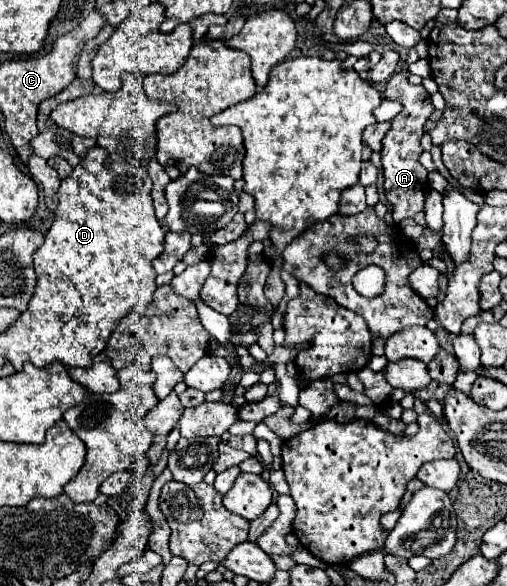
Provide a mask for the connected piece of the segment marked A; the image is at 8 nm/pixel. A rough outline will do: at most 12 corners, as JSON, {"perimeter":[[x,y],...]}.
{"perimeter":[[394,74],[384,98],[402,102],[382,140],[394,222],[424,210],[420,138],[434,106]]}

